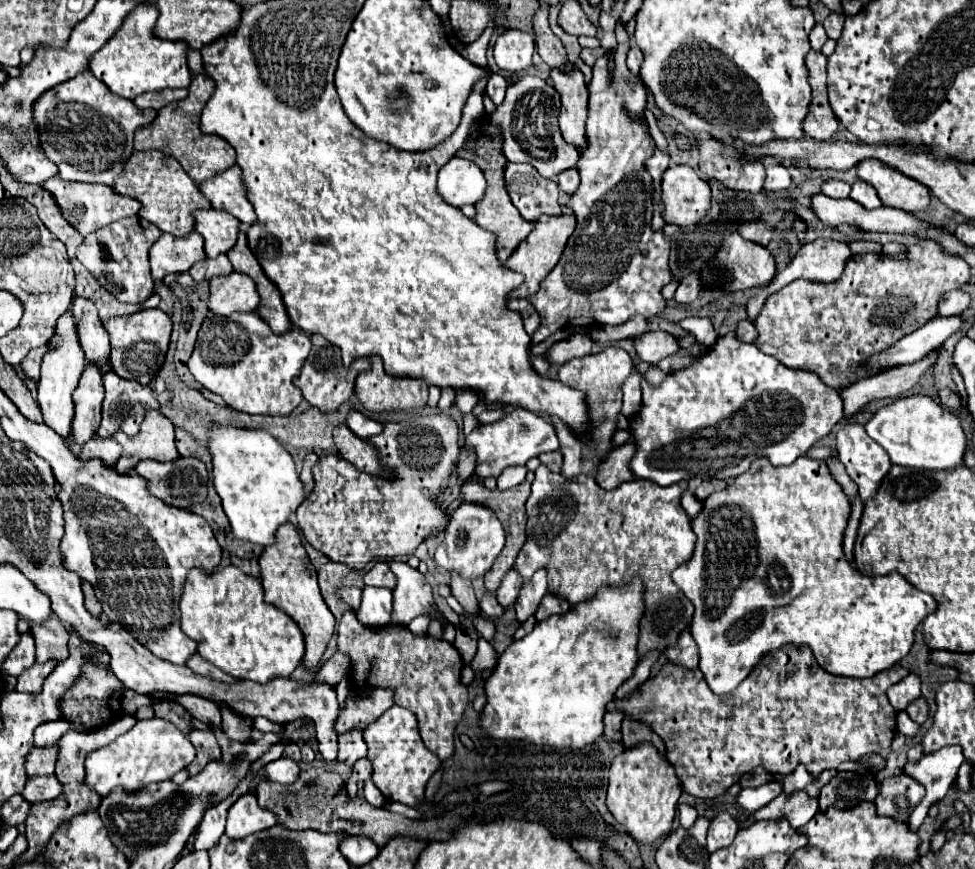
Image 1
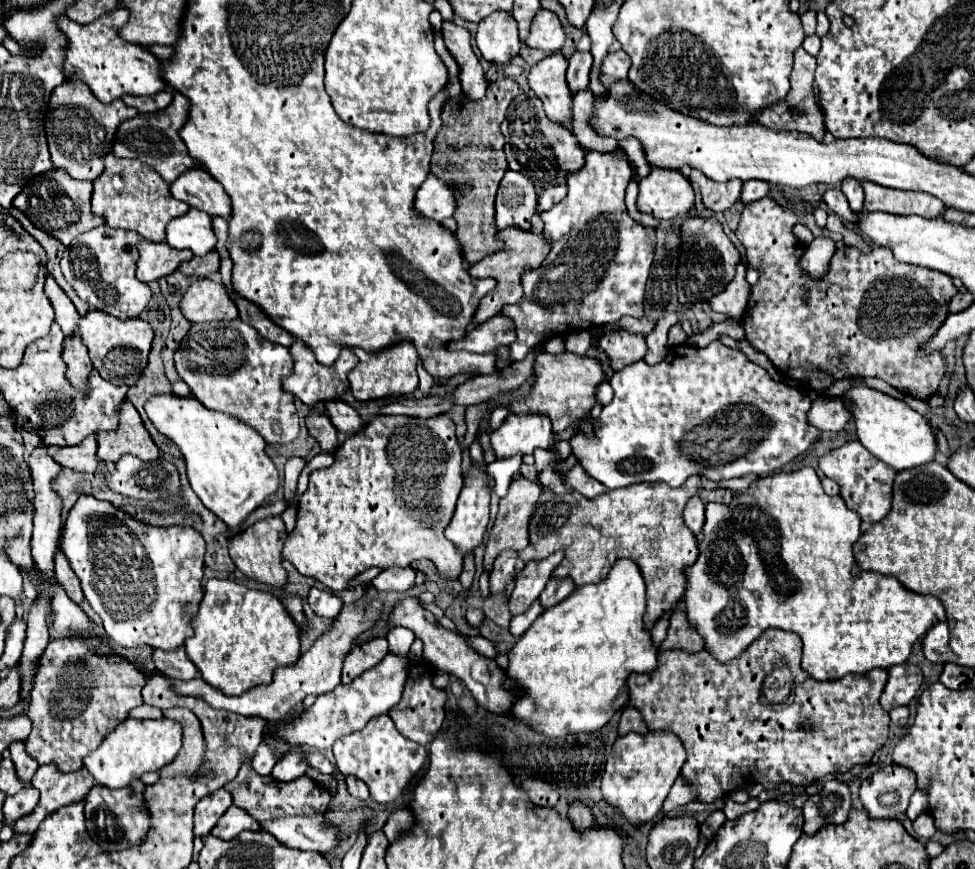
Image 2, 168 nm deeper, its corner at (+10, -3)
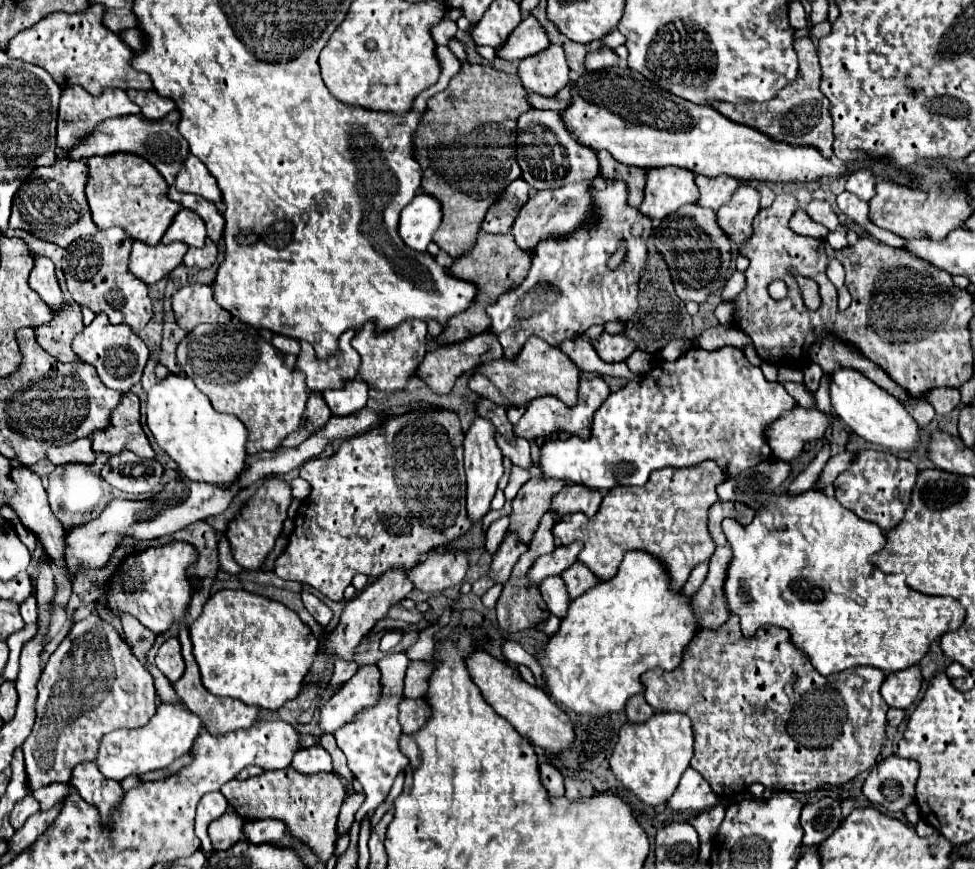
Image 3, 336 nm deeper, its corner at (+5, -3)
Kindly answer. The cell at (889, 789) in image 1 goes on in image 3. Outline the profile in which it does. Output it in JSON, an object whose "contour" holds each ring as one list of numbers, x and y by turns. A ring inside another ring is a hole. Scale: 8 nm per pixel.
{"contour":[[895,754,881,758,863,782,865,798,881,810,903,810,915,798,919,764]]}

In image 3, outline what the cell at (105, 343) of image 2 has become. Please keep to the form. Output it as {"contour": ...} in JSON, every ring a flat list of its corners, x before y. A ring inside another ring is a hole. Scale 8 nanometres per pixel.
{"contour":[[97,314,95,320,81,332,81,336,75,336,73,352,85,364,95,366,103,384,117,392,129,392,141,380,145,362,149,358,149,350,143,344,143,340,137,334,133,334,133,330,129,330,125,324,109,324,105,314]]}

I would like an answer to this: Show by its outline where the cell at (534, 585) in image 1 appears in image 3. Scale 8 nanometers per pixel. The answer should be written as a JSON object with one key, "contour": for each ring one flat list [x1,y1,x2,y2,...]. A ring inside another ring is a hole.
{"contour":[[577,540,567,546,557,546,551,554,545,554,539,560,535,560,535,564,529,570,531,582,541,584,541,580,545,580,547,576,565,572,571,564,577,562,577,554,581,552,581,548,583,548,583,544,581,544,581,540]]}

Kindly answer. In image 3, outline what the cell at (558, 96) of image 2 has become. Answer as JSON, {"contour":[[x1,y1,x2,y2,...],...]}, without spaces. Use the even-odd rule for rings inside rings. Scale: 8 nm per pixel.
{"contour":[[549,44,545,52,523,58,519,62,519,78,529,92,555,96,569,82,569,66,563,48]]}

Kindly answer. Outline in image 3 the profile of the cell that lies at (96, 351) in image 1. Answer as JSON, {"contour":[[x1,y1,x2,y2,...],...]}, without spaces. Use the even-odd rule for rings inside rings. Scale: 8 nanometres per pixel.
{"contour":[[33,254,33,272,29,274,29,286,41,296,41,300,47,306,51,306,55,310,65,306,65,300,61,296,61,288,55,278,55,268,49,258]]}

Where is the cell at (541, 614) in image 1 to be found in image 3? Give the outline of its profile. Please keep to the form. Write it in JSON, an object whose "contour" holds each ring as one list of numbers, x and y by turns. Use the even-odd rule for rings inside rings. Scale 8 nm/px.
{"contour":[[575,562,561,576,563,576,563,580,567,584,567,590,569,590,569,594,571,594,573,600,577,596,585,594,589,588,593,588,599,582,599,578,585,564,581,564,581,562]]}

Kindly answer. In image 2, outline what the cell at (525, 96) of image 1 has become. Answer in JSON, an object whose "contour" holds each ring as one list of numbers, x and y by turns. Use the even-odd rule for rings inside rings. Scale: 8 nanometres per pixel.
{"contour":[[520,92,520,96,512,100,506,112,506,120,502,122,502,134,506,138,504,154,506,154,508,168,528,176,532,184,540,190,566,182,566,172,578,170,584,164,582,146,578,146,570,130,548,120,538,96]]}

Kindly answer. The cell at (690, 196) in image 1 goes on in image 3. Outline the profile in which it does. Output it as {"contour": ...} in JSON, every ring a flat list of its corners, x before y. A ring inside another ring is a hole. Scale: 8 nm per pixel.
{"contour":[[649,168,639,212,651,220,663,220,677,208,697,200,699,190,693,172,681,168]]}

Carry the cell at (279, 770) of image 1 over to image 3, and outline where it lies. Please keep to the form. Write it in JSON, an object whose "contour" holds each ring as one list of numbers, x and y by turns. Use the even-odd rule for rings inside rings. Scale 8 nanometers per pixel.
{"contour":[[315,744,311,748,305,750,297,750,293,756,291,766,303,774,315,774,315,772,331,772,333,764,331,764,331,756,329,752,321,746]]}

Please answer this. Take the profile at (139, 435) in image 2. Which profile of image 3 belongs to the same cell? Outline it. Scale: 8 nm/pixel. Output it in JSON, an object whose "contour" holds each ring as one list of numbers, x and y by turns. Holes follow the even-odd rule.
{"contour":[[125,392,121,402,111,412,109,428,93,432,93,450,105,454,117,454,121,450,131,450,141,458,153,458,149,440,139,424,139,396,135,392]]}

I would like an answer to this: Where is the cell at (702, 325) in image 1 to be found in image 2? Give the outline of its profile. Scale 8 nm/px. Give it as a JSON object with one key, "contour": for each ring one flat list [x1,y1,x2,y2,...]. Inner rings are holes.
{"contour":[[622,148,606,154,586,150,584,168,580,168,580,172,572,172,572,176,566,176,568,186,566,200,558,202,556,206,540,214,544,222,544,232,552,240,552,250,538,270,526,272,522,276,524,288,522,300,518,304,508,304,502,308,502,314,514,320,518,334,518,340,510,346,512,360,522,360,526,356,526,350,532,348,530,344,532,338,536,338,536,342,544,342,554,334,568,332,568,326,570,328,586,328,590,324,602,326,618,322,626,314,642,318,644,290,656,246,656,230,646,228,628,216,624,194,630,178,632,170]]}

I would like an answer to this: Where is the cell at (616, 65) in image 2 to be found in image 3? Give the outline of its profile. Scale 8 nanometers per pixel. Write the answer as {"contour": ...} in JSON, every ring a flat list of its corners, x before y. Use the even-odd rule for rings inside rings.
{"contour":[[587,48,587,56,585,56,585,68,587,70,601,70,605,66,613,66,617,62,617,54,609,48,601,48,601,50,595,50,591,52,591,48]]}

